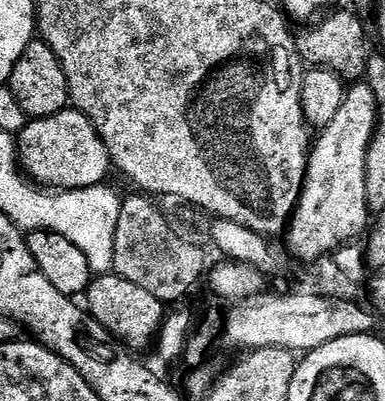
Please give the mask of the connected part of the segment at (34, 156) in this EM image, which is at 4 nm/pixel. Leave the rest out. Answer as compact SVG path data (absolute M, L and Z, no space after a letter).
M67 108L52 116L32 118L16 136L18 161L25 177L42 188L54 192L83 190L101 186L112 174L112 163L104 140L96 132L92 120L84 112Z

